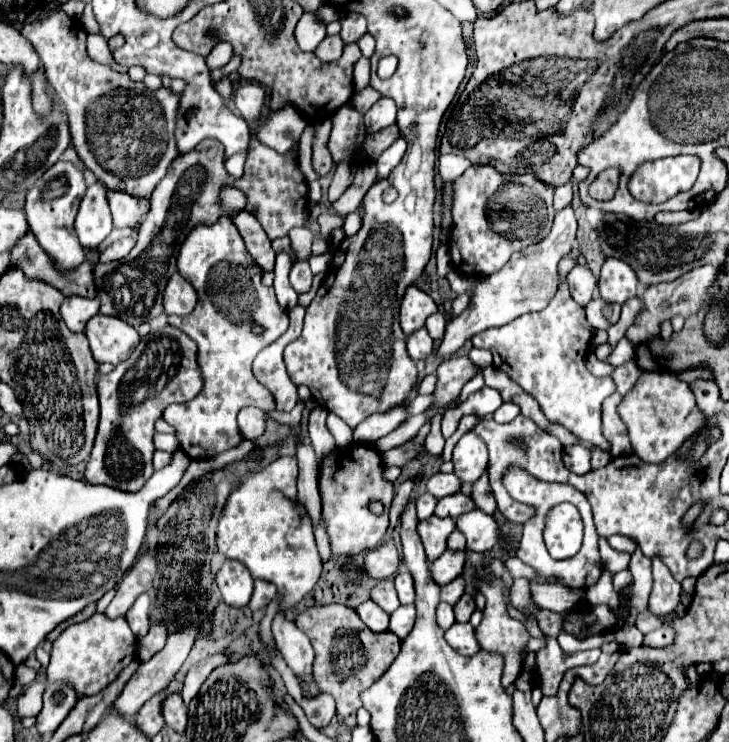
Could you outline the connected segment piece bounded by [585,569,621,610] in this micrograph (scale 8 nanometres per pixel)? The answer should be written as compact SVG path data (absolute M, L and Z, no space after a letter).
M605 569L598 582L586 590L586 599L592 605L606 604L612 610L620 606L619 594L615 591L612 579L614 574Z

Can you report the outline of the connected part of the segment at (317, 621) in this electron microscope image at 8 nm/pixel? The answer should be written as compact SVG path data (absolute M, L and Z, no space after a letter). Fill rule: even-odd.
M346 604L312 606L296 618L296 626L310 638L314 646L314 678L318 688L336 700L336 714L344 718L362 706L360 694L388 670L400 650L400 638L396 634L390 630L380 634L368 630L358 612ZM346 660L354 660L352 666L346 664Z

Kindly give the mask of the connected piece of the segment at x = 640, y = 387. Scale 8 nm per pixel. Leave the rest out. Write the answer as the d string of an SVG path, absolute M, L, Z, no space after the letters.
M642 374L634 390L620 402L618 414L628 426L634 454L650 464L664 462L668 456L676 454L690 436L706 430L706 416L698 408L690 386L674 374Z

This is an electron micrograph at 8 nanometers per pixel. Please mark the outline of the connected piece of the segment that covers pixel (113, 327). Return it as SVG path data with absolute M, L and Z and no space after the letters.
M96 314L86 324L86 336L94 358L100 364L110 362L114 366L124 362L124 358L128 358L128 354L132 354L140 342L140 334L134 326L116 316L102 314Z

